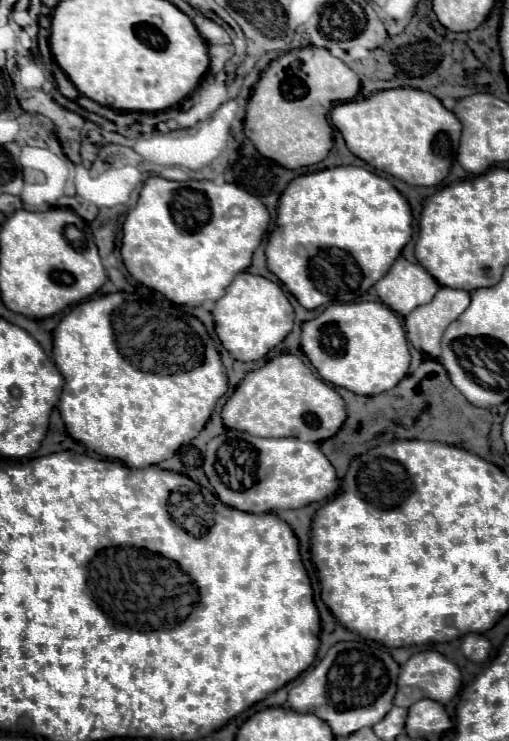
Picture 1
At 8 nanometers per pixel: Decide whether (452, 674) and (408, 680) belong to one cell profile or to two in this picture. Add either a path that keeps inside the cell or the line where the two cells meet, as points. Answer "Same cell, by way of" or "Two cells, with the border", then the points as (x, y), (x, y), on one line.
Same cell, by way of (431, 679)

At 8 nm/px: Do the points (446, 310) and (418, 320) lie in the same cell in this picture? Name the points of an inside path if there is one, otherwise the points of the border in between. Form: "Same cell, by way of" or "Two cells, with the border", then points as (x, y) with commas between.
Same cell, by way of (429, 309)

